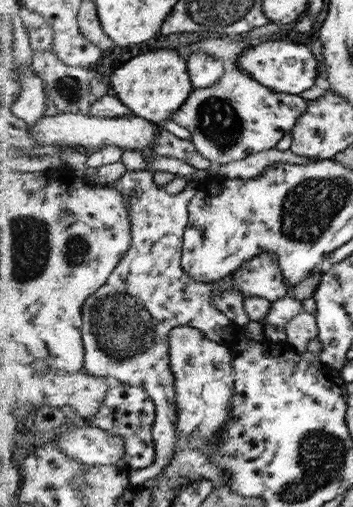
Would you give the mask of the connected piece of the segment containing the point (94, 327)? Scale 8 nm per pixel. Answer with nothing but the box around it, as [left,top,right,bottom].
[84,171,290,485]

